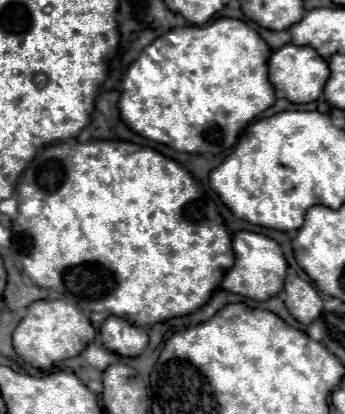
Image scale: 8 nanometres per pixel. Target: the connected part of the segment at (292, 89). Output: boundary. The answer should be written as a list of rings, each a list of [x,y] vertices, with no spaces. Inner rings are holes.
[[[284,45],[270,57],[270,83],[286,95],[292,103],[310,103],[322,95],[324,83],[328,81],[328,63],[312,49],[312,47],[298,47],[298,45]]]

